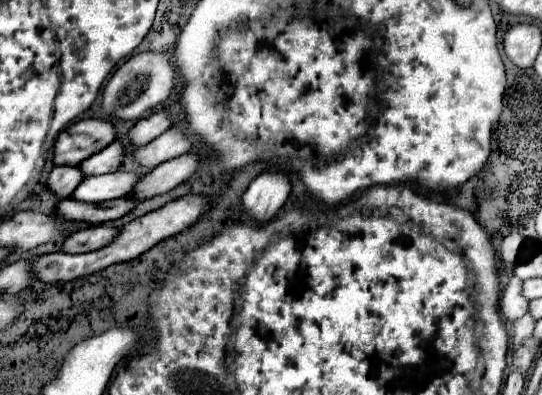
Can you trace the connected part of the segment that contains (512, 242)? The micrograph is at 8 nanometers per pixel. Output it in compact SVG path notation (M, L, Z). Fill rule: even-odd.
M512 232L512 234L508 234L508 236L504 238L502 248L500 248L500 254L502 254L502 260L504 260L504 262L514 264L514 258L516 258L516 254L518 254L518 248L520 248L522 240L524 240L524 236L522 236L522 234L516 234L516 232Z

